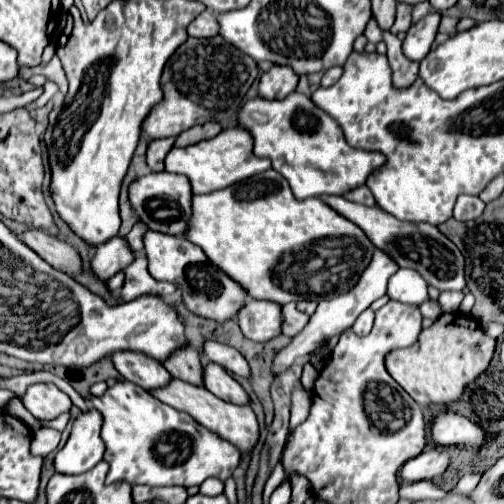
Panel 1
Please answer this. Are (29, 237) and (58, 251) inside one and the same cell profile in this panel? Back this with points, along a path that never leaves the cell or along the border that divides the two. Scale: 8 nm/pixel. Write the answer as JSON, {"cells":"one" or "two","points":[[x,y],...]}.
{"cells":"one","points":[[49,249]]}

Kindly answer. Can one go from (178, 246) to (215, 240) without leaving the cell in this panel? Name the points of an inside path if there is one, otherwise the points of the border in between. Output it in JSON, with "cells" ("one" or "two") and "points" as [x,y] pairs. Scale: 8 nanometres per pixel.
{"cells":"two","points":[[184,235],[184,238],[187,238],[193,245],[200,247],[207,256],[207,259],[214,266],[220,268],[229,278]]}

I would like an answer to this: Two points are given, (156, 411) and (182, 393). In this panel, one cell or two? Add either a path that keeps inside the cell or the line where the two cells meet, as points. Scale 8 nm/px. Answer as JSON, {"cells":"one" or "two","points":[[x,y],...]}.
{"cells":"two","points":[[149,391],[160,402],[164,402],[164,404],[176,408],[176,410],[187,412],[196,422],[205,426]]}

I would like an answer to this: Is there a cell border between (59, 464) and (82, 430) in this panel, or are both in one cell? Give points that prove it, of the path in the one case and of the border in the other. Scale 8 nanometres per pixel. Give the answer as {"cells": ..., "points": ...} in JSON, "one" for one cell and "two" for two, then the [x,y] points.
{"cells":"one","points":[[75,457]]}

